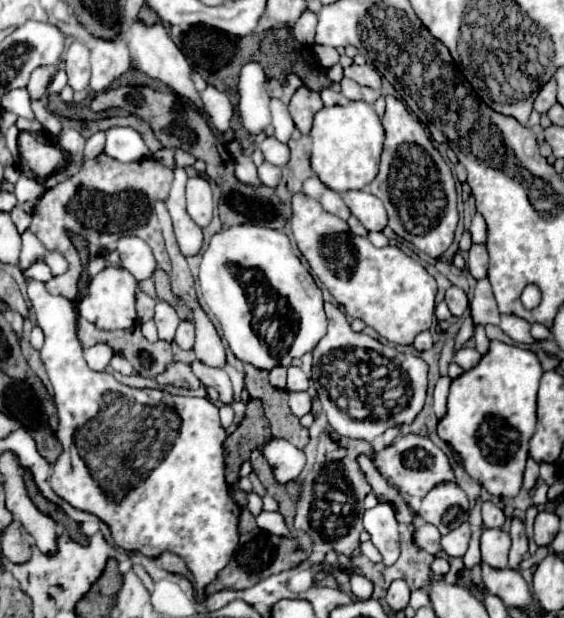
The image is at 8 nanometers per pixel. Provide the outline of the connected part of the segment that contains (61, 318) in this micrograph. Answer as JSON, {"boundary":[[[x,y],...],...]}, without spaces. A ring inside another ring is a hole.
{"boundary":[[[27,281],[27,295],[29,295],[29,303],[31,307],[35,309],[36,325],[39,326],[44,333],[44,344],[40,351],[40,356],[45,363],[45,369],[49,373],[49,379],[51,379],[51,385],[53,385],[53,401],[55,401],[55,407],[57,407],[57,417],[59,417],[59,427],[55,431],[57,439],[61,441],[63,445],[63,453],[59,455],[59,459],[53,463],[53,473],[49,477],[49,485],[51,489],[61,497],[65,499],[69,505],[73,505],[75,509],[81,509],[81,511],[87,511],[91,515],[97,515],[103,523],[109,525],[111,529],[111,535],[115,539],[115,543],[119,547],[123,547],[125,551],[139,551],[143,553],[145,557],[159,557],[163,551],[171,551],[175,555],[179,555],[189,571],[193,573],[193,585],[195,585],[195,591],[197,591],[197,599],[205,599],[205,587],[209,583],[213,583],[219,575],[219,571],[229,563],[229,559],[233,557],[233,551],[239,543],[239,531],[237,531],[237,525],[239,525],[239,515],[241,515],[241,507],[235,503],[231,491],[229,491],[229,485],[225,481],[225,453],[223,453],[223,441],[227,439],[227,433],[225,429],[221,429],[221,419],[219,419],[219,407],[215,403],[211,403],[209,399],[197,399],[197,397],[179,397],[179,395],[169,395],[169,393],[163,393],[163,391],[157,391],[157,389],[131,389],[123,383],[119,383],[113,375],[109,373],[97,373],[97,371],[91,371],[83,359],[83,347],[77,339],[77,313],[73,309],[73,303],[65,297],[53,297],[45,291],[45,285],[39,283],[39,281]],[[79,441],[87,443],[87,453],[83,451],[73,451],[73,447],[79,447]]]}

